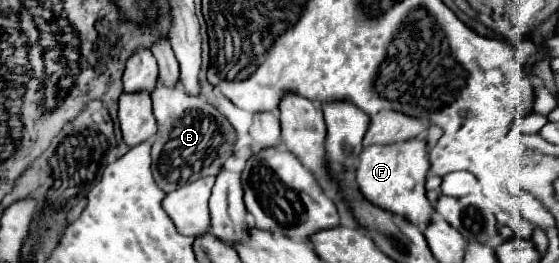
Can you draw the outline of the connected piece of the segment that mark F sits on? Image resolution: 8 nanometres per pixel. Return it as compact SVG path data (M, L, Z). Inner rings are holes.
M410 139L408 143L396 143L390 147L366 147L360 153L360 165L356 171L356 183L360 193L376 207L400 215L416 227L426 227L432 223L436 209L430 205L424 181L430 161L424 139Z

